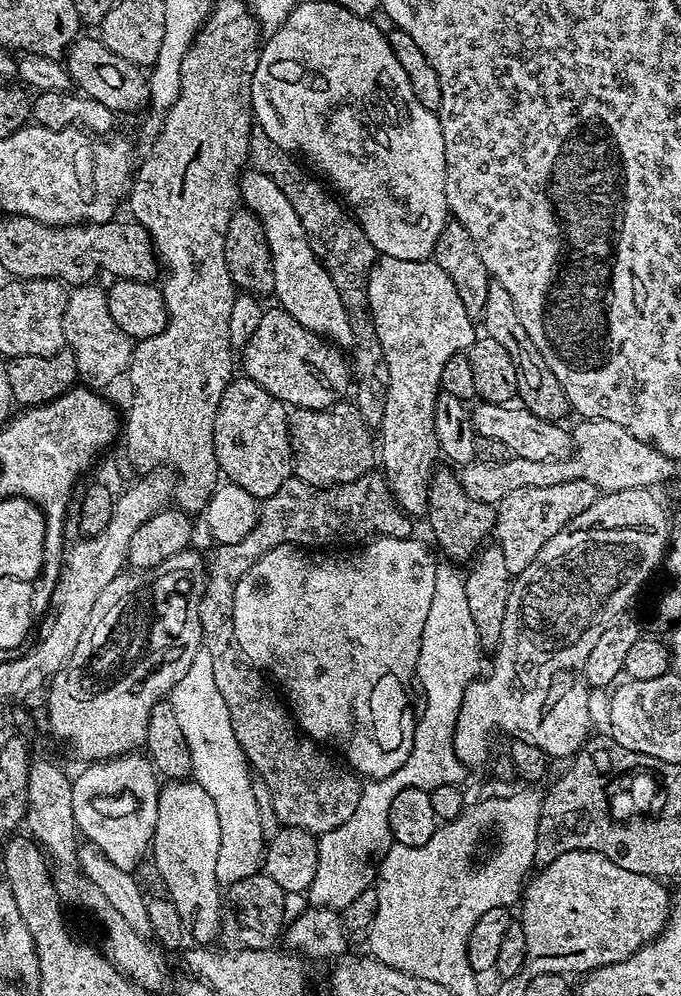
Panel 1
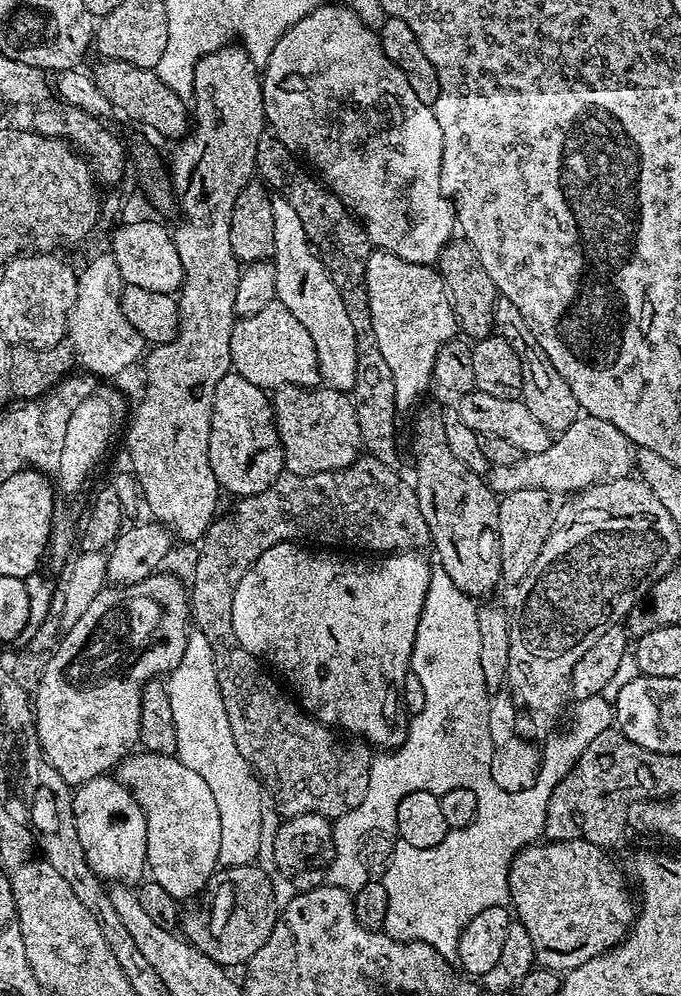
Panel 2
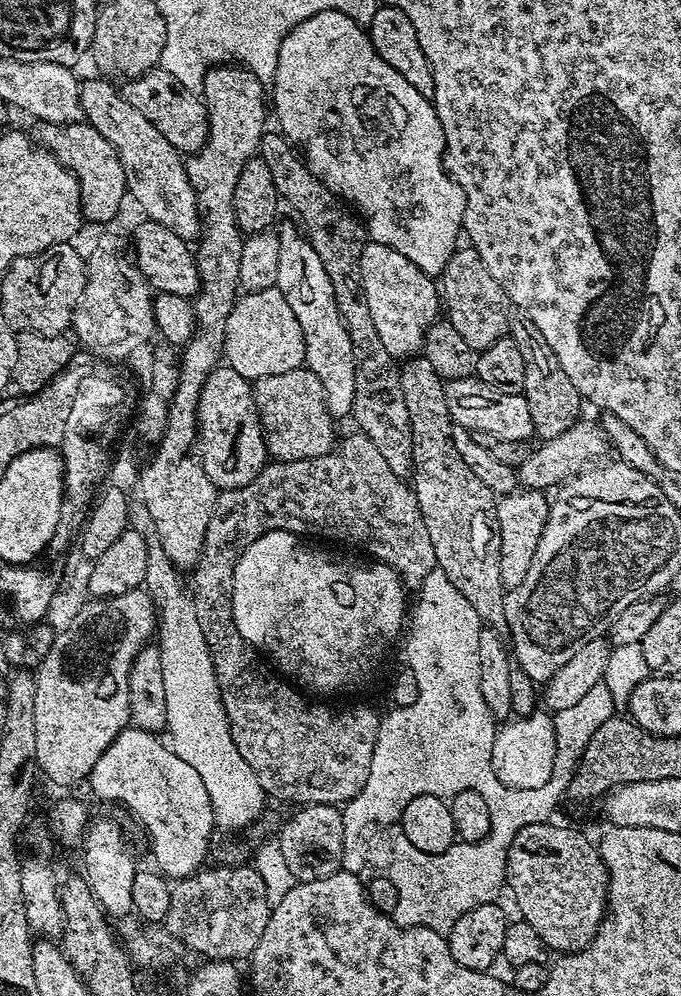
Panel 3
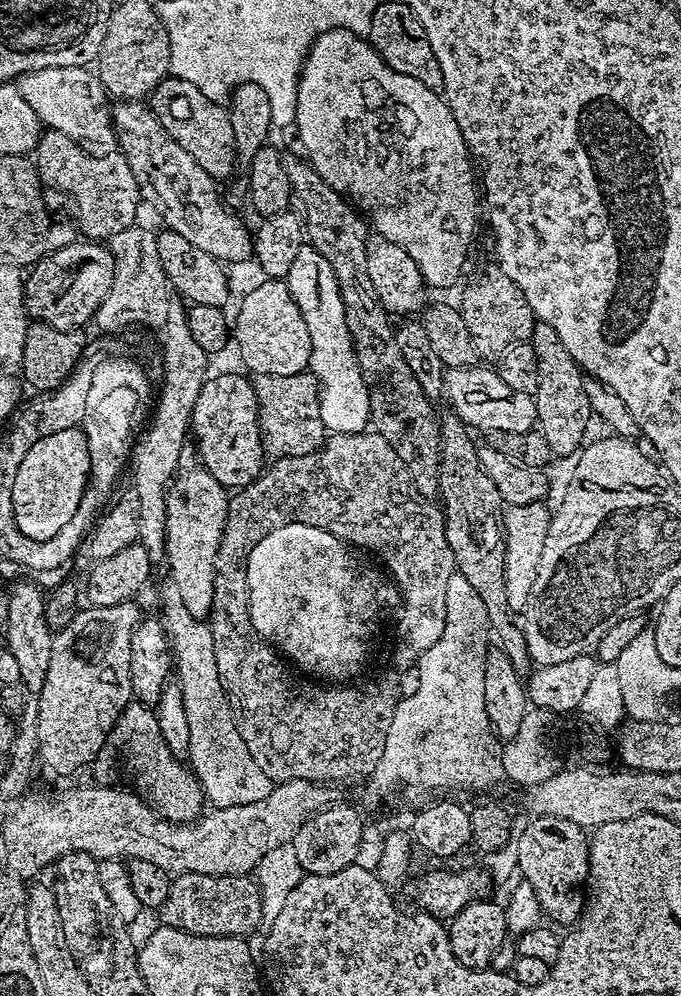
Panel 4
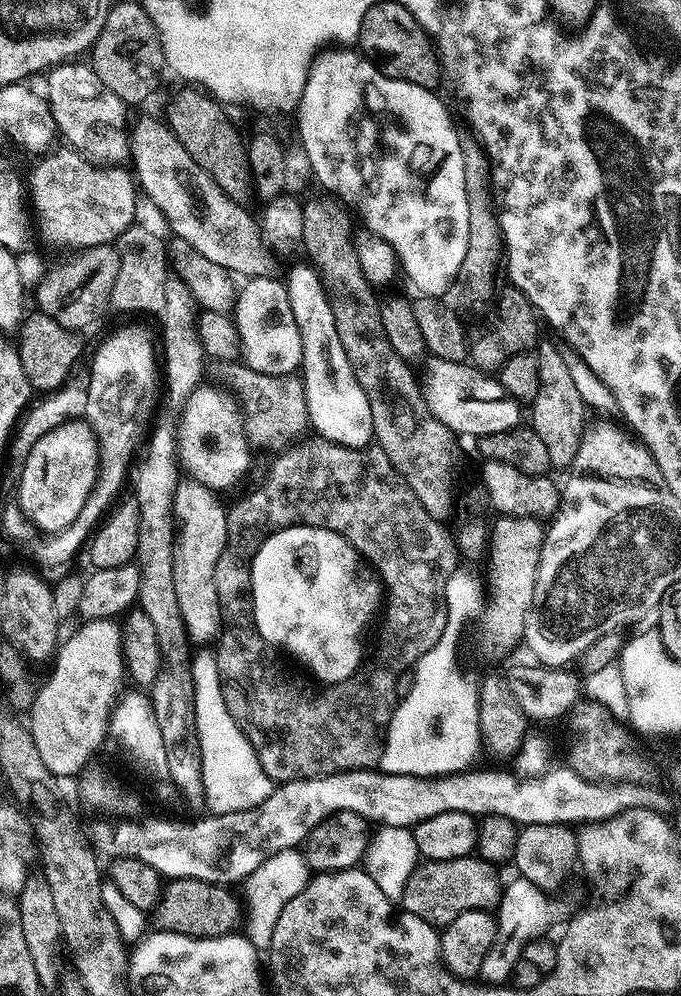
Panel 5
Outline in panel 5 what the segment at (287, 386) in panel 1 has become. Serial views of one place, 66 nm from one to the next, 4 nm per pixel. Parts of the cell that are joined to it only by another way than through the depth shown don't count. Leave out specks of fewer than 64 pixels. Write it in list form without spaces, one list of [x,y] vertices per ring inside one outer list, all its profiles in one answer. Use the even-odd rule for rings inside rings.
[[[275,275],[253,276],[239,285],[234,323],[242,345],[243,363],[262,374],[291,376],[301,367],[304,359],[302,334],[298,334],[298,322],[294,322],[287,283],[276,279]]]

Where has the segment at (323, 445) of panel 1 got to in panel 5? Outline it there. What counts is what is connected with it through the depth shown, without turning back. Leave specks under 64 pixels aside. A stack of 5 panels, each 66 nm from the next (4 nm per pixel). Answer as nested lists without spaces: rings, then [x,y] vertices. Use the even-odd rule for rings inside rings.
[[[228,362],[223,367],[224,380],[232,387],[231,395],[238,401],[244,421],[244,434],[253,449],[276,444],[279,440],[292,442],[303,437],[307,433],[304,431],[309,431],[308,403],[304,393],[304,382],[299,375],[262,374],[243,362]]]

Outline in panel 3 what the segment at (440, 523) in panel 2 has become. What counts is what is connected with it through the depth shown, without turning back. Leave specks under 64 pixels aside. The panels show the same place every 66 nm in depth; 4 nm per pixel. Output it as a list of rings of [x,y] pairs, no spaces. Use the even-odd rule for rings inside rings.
[[[422,357],[409,361],[410,374],[401,373],[400,385],[407,413],[411,420],[410,452],[414,464],[412,477],[413,492],[418,498],[419,508],[423,512],[426,528],[433,543],[437,567],[443,571],[460,594],[472,604],[478,612],[480,621],[492,628],[502,638],[511,633],[510,618],[506,616],[506,585],[501,568],[501,532],[500,519],[497,516],[499,504],[497,493],[490,490],[484,482],[474,475],[474,470],[466,465],[462,454],[454,443],[453,430],[456,427],[446,401],[445,381],[437,374],[428,359]]]

